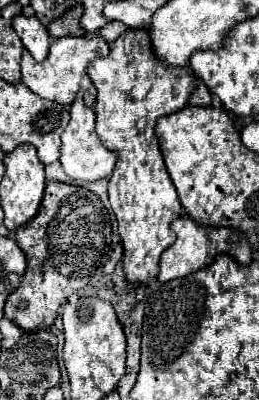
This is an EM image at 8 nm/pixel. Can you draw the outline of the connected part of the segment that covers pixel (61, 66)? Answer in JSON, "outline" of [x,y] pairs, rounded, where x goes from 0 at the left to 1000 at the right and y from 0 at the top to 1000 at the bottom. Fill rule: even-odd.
{"outline":[[[347,85],[347,90],[247,90],[247,95],[216,95],[201,100],[193,110],[193,135],[185,145],[147,160],[108,125],[85,130],[85,205],[147,240],[162,245],[185,245],[185,250],[208,250],[224,260],[278,260],[286,240],[301,230],[324,235],[324,255],[332,265],[363,265],[371,260],[371,220],[363,210],[347,205],[340,185],[332,185],[332,165],[347,160],[347,150],[363,145],[394,145],[394,140],[417,140],[417,105],[402,95],[386,95],[378,85]]]}

